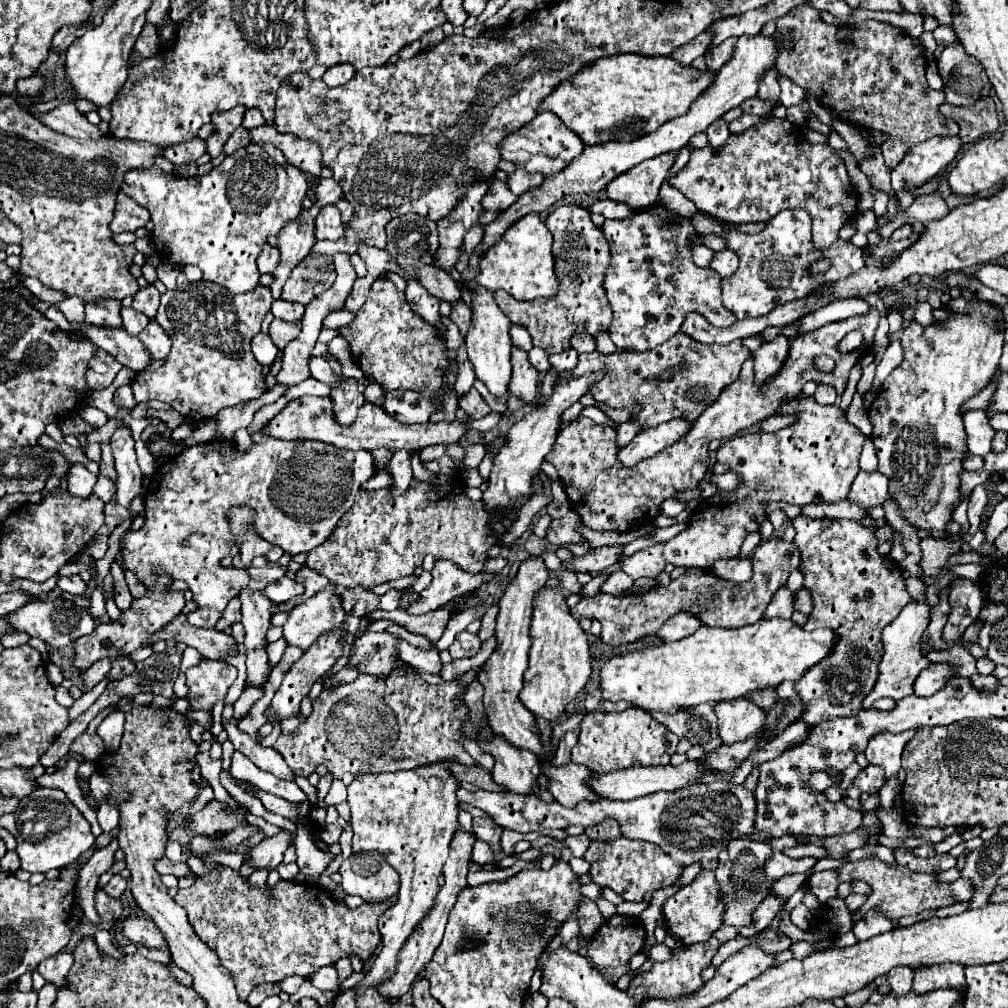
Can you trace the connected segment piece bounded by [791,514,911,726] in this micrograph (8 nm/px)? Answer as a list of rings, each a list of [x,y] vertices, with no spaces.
[[[799,514],[795,520],[791,520],[795,528],[795,546],[801,552],[801,570],[805,574],[805,588],[811,590],[813,596],[813,612],[809,614],[805,630],[817,630],[817,628],[831,628],[839,640],[835,644],[835,650],[819,662],[819,666],[813,666],[799,682],[797,682],[797,694],[801,702],[805,704],[803,720],[811,726],[837,718],[837,716],[855,716],[863,708],[863,698],[871,692],[871,686],[875,686],[875,678],[879,678],[879,662],[883,656],[883,644],[881,644],[881,630],[889,622],[897,618],[903,606],[911,602],[911,596],[905,588],[899,564],[891,560],[889,556],[877,554],[879,540],[875,538],[875,526],[863,526],[855,520],[843,520],[843,518],[821,518],[813,520],[803,514]]]

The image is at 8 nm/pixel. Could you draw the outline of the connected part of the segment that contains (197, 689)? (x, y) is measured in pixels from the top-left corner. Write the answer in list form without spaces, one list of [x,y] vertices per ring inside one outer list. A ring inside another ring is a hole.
[[[201,660],[197,666],[185,670],[191,706],[211,710],[217,700],[227,696],[229,686],[237,678],[237,668],[223,660]]]

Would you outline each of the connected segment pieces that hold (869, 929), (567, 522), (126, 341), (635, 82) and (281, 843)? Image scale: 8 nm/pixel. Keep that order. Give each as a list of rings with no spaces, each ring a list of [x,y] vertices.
[[[871,910],[871,914],[867,914],[867,918],[861,918],[855,924],[853,934],[857,936],[857,940],[869,940],[871,936],[883,934],[883,932],[887,932],[891,928],[893,928],[893,922],[887,916],[875,914],[875,910]]]
[[[571,510],[565,518],[551,522],[551,526],[547,528],[547,540],[555,546],[565,546],[569,542],[583,542],[585,538],[575,530],[577,524],[579,524],[579,516]]]
[[[83,324],[83,332],[97,348],[111,354],[117,362],[121,362],[135,374],[151,366],[151,354],[147,354],[137,336],[127,334],[123,328],[97,328]]]
[[[617,54],[601,58],[567,82],[559,84],[537,112],[553,112],[573,130],[585,146],[603,142],[629,142],[657,130],[661,124],[687,114],[691,102],[713,82],[715,72],[699,72],[671,58],[647,58],[639,54]]]
[[[281,830],[279,834],[265,838],[261,844],[251,848],[249,864],[257,868],[265,868],[265,870],[275,870],[275,866],[281,864],[283,852],[289,848],[289,844],[291,844],[291,832]]]

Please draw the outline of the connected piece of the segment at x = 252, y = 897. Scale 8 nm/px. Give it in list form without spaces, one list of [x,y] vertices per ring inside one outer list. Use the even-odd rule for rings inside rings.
[[[219,866],[205,876],[199,876],[193,886],[177,892],[175,902],[187,910],[189,924],[197,936],[217,954],[221,964],[231,972],[237,994],[241,1000],[247,1000],[249,992],[261,982],[281,982],[287,976],[311,976],[323,966],[333,966],[339,958],[357,954],[361,962],[367,962],[381,942],[377,932],[377,918],[392,904],[390,901],[365,902],[359,908],[347,908],[343,902],[337,902],[313,882],[297,880],[279,880],[275,886],[253,886],[239,872]]]

